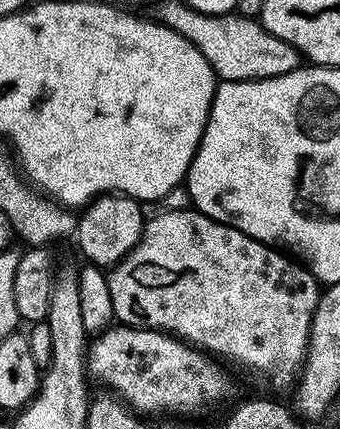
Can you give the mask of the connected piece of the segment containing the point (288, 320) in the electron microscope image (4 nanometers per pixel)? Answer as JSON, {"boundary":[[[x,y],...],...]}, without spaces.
{"boundary":[[[186,206],[186,208],[173,208],[170,212],[161,212],[158,216],[150,215],[145,221],[145,228],[141,232],[139,242],[119,263],[108,269],[107,275],[111,303],[114,306],[114,317],[118,325],[131,328],[153,328],[156,332],[167,332],[177,337],[178,340],[200,348],[202,352],[214,358],[220,358],[222,361],[234,360],[239,367],[246,368],[247,371],[254,372],[257,376],[266,376],[277,388],[285,388],[288,384],[290,387],[296,381],[301,366],[305,362],[305,351],[309,348],[309,327],[313,321],[315,306],[319,302],[322,289],[316,278],[309,273],[308,268],[294,259],[292,255],[278,250],[272,244],[264,244],[243,234],[243,230],[235,230],[215,218],[205,216],[202,212]]]}

